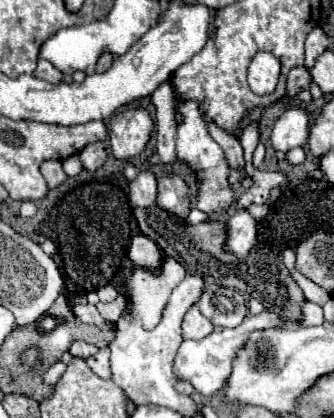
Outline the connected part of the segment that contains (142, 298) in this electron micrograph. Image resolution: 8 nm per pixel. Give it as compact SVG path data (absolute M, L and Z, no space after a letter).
M170 256L162 258L158 270L134 268L126 288L128 300L134 306L134 316L142 322L146 330L160 324L162 312L168 304L172 290L186 278L186 270L180 262Z

